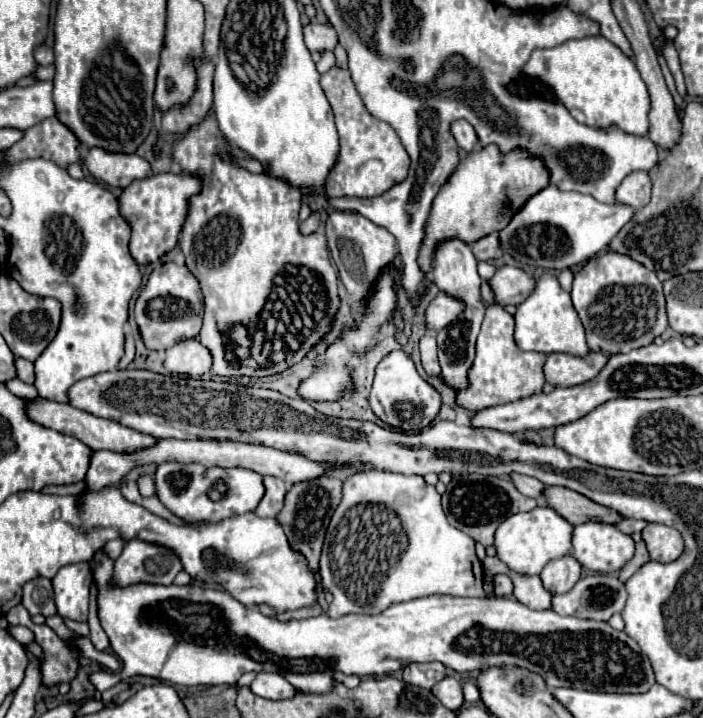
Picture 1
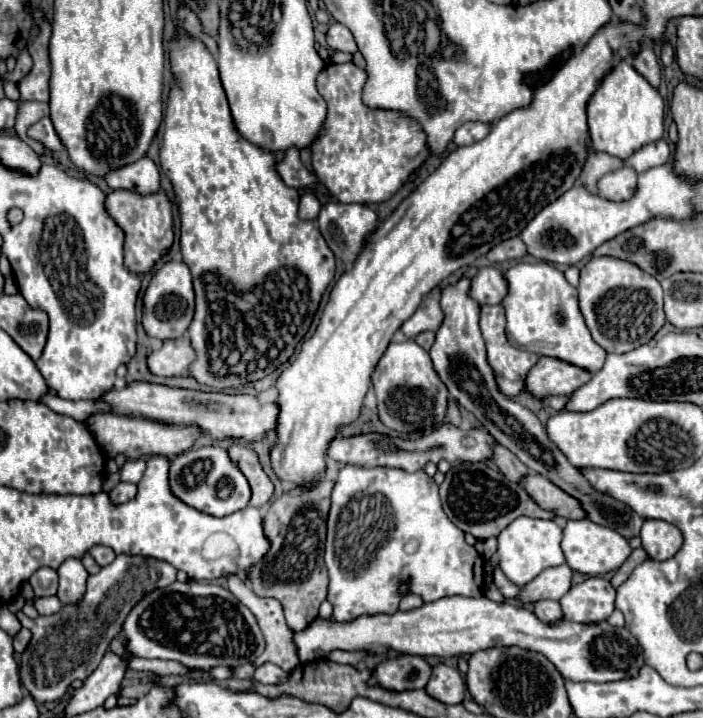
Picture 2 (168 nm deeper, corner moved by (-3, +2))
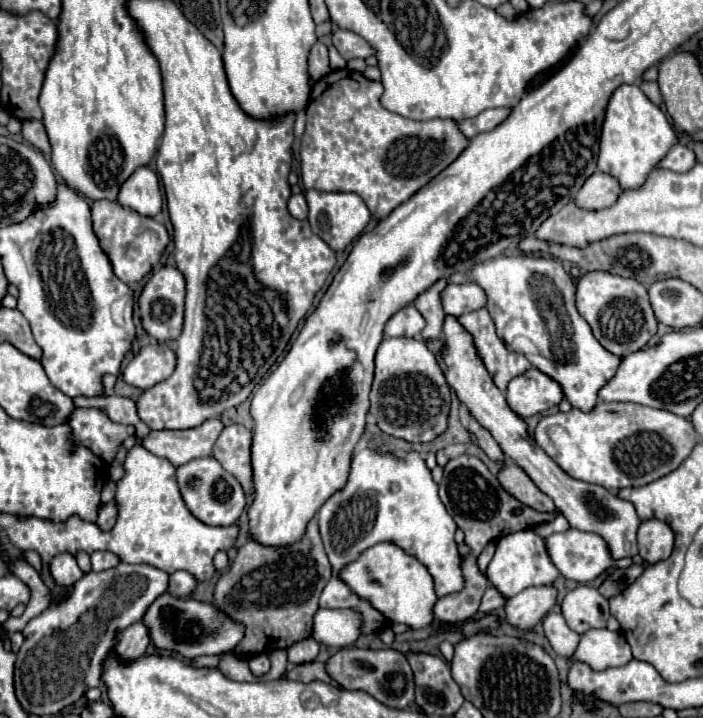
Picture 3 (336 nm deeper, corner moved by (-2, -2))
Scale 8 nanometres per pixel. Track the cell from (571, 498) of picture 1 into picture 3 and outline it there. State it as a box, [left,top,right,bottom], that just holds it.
[497,463,555,511]

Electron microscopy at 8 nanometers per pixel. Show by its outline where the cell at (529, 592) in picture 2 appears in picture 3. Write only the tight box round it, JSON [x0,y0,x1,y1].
[505,587,555,631]

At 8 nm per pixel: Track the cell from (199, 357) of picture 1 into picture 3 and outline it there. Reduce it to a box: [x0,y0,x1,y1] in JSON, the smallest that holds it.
[123,343,175,389]

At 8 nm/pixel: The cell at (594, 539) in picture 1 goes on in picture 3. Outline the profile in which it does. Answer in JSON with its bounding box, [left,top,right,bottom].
[545,529,633,583]

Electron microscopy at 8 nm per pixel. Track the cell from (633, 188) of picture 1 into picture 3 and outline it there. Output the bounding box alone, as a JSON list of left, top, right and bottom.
[573,171,621,211]

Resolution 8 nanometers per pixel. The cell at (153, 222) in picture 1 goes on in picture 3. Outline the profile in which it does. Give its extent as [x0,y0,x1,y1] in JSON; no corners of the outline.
[91,199,169,285]

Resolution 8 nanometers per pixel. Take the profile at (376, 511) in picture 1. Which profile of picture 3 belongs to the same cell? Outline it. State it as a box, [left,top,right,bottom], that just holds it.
[317,449,463,635]

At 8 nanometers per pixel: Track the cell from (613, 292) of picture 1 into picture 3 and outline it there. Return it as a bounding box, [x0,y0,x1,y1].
[577,271,657,357]

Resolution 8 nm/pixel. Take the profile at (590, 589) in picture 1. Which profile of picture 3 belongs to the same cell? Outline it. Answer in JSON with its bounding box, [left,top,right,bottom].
[561,587,609,635]

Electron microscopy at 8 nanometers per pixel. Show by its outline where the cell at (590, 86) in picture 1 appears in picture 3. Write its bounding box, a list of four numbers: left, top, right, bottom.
[597,85,677,191]

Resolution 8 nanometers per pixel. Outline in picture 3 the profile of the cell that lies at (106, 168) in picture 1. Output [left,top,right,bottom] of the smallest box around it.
[117,167,163,217]

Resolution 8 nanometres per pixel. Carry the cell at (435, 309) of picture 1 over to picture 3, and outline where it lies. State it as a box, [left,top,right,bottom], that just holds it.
[383,305,425,337]

